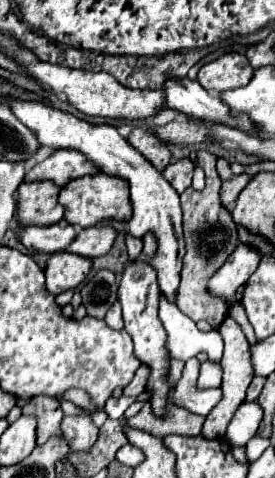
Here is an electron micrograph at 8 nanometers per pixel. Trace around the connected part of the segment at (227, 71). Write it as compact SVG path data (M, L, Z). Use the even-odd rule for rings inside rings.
M226 53L218 59L206 63L198 71L198 83L208 91L226 91L244 87L252 79L254 69L248 63L248 57L240 53Z

